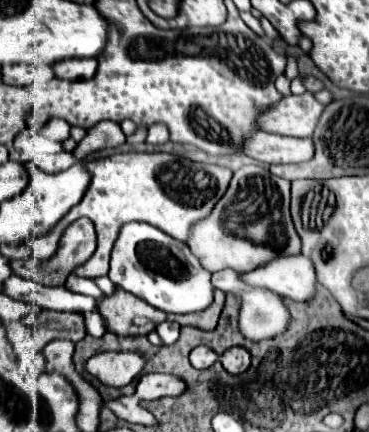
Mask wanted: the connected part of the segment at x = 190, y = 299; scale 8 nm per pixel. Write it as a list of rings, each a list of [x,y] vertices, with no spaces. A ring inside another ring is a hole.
[[[129,222],[121,228],[115,248],[111,252],[109,278],[115,286],[145,300],[147,304],[173,314],[189,314],[209,308],[213,304],[211,272],[205,270],[199,258],[187,244],[171,238],[159,228],[145,222]]]

